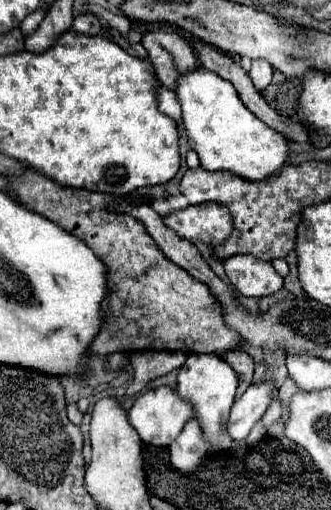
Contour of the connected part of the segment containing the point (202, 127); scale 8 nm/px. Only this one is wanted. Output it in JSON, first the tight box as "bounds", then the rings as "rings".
{"bounds":[176,68,290,180],"rings":[[[200,68],[178,80],[176,96],[182,104],[182,118],[188,130],[188,144],[198,154],[202,168],[228,172],[244,180],[264,180],[288,166],[290,146],[286,136],[278,134],[258,120],[240,100],[234,86],[214,72]]]}

